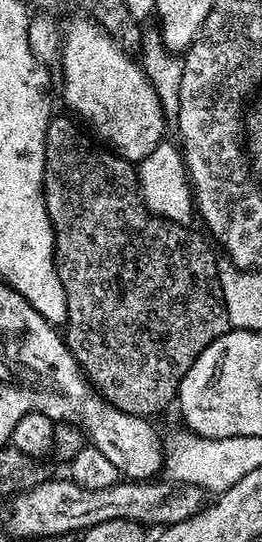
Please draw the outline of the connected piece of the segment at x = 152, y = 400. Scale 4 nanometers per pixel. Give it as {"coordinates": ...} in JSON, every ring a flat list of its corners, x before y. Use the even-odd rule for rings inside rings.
{"coordinates":[[51,116,42,191,54,226,58,277,66,292,69,349,89,384,115,409,149,418,150,413,175,400,178,381,216,338,227,333,232,317,227,302,222,302,211,242,193,233,193,228,151,213,139,190,139,170,125,157,106,149,94,149,68,118]]}

